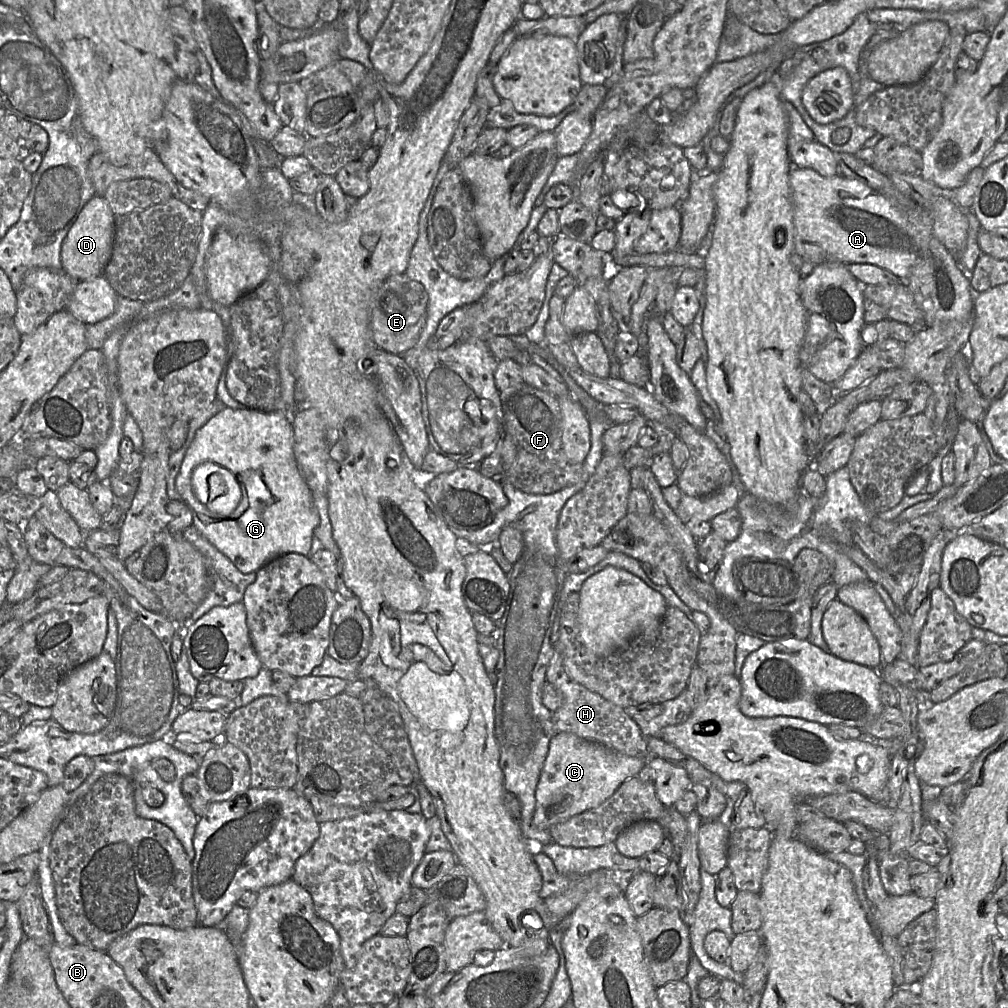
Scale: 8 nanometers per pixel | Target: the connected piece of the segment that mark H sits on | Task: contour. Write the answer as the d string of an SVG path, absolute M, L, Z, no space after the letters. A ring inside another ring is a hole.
M554 650L546 671L546 681L557 687L563 694L561 706L552 712L556 734L570 732L582 739L599 743L624 755L642 758L647 763L649 752L646 737L643 736L636 722L624 712L622 707L572 680L564 669L560 653L556 650Z

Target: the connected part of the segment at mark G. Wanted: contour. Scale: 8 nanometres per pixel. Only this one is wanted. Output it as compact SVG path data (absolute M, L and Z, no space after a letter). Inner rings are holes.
M221 410L197 430L176 477L176 491L192 511L192 525L243 574L257 572L283 554L310 554L319 517L295 459L293 415L290 411ZM204 463L224 467L239 482L241 499L227 516L208 510L193 492L193 471Z

